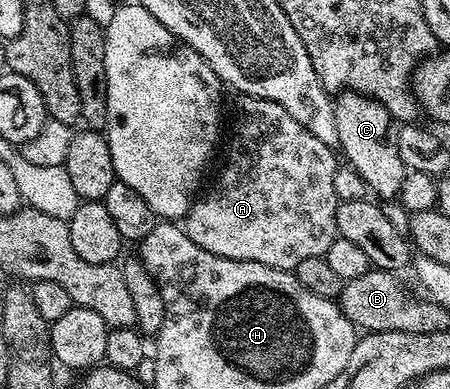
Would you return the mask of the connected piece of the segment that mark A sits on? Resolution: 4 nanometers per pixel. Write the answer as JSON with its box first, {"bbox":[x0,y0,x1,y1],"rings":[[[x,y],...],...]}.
{"bbox":[182,96,338,270],"rings":[[[244,96],[241,101],[240,113],[237,114],[236,121],[232,124],[232,141],[228,144],[228,161],[225,162],[224,169],[221,170],[220,177],[216,180],[216,185],[208,193],[205,191],[193,203],[187,216],[183,217],[182,227],[184,233],[198,247],[202,250],[210,250],[210,254],[218,254],[222,258],[230,258],[231,260],[262,262],[262,266],[270,266],[271,268],[295,270],[298,262],[304,261],[305,258],[323,256],[336,241],[336,206],[338,201],[334,194],[334,174],[338,167],[338,161],[336,161],[338,156],[333,149],[326,146],[326,142],[318,142],[318,138],[314,138],[314,134],[310,134],[310,130],[306,130],[306,126],[302,126],[302,122],[294,122],[294,118],[290,118],[290,114],[286,114],[286,110],[282,110],[282,106],[257,96]]]}

